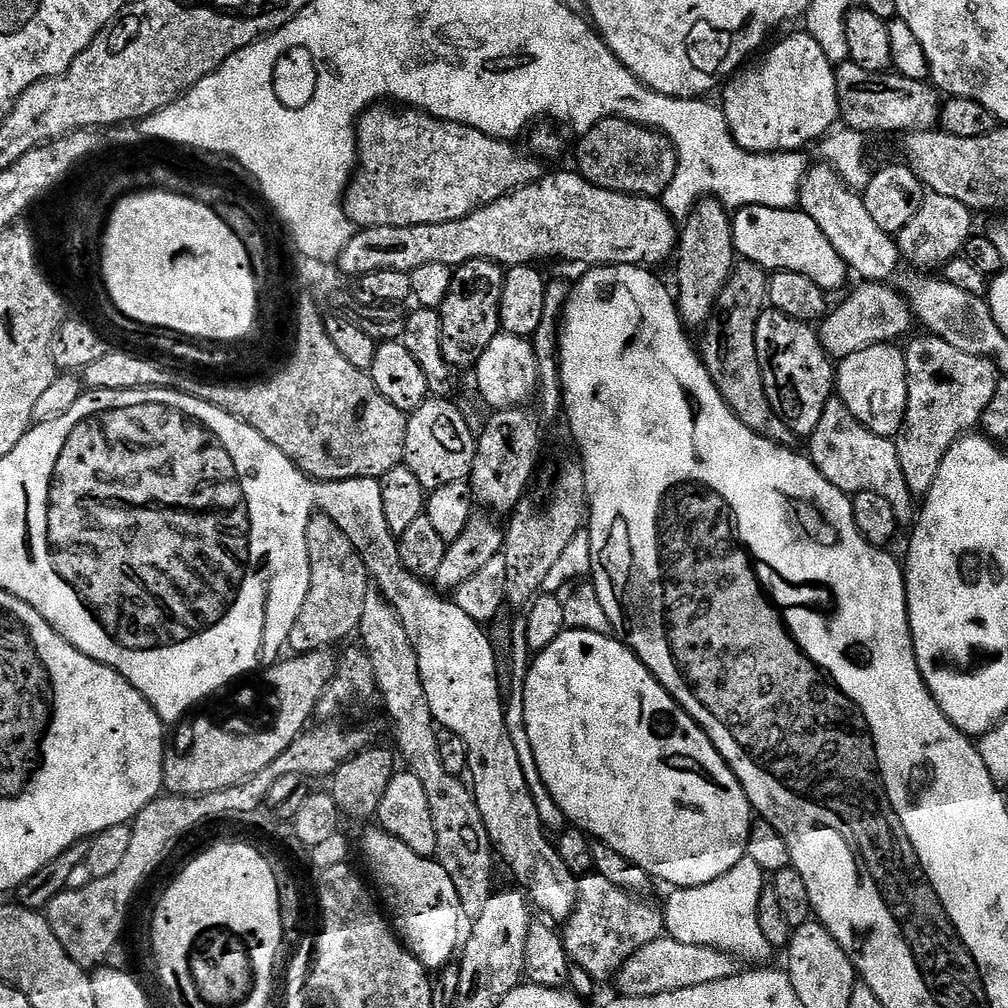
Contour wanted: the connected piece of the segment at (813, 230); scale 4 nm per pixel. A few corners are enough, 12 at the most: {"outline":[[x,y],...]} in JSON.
{"outline":[[747,204],[732,216],[737,253],[825,290],[842,261],[802,210]]}

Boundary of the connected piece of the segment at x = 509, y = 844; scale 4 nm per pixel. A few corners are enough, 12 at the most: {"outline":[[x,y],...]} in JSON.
{"outline":[[379,479],[326,480],[330,517],[416,651],[432,719],[537,909],[577,877],[504,721],[493,637],[404,568]]}

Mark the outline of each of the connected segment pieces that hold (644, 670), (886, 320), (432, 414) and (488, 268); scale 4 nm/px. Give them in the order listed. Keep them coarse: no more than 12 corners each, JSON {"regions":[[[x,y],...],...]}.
{"regions":[[[623,640],[531,661],[526,734],[569,825],[673,889],[754,813]],[[865,281],[825,315],[823,348],[841,360],[893,343],[911,305]],[[448,398],[408,416],[402,463],[426,490],[467,481],[477,437]],[[471,260],[438,309],[442,354],[471,369],[501,335],[505,269]]]}

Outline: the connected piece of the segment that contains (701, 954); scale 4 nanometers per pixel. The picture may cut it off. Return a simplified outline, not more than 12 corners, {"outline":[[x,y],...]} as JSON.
{"outline":[[661,938],[620,968],[620,996],[734,978],[731,952]]}

